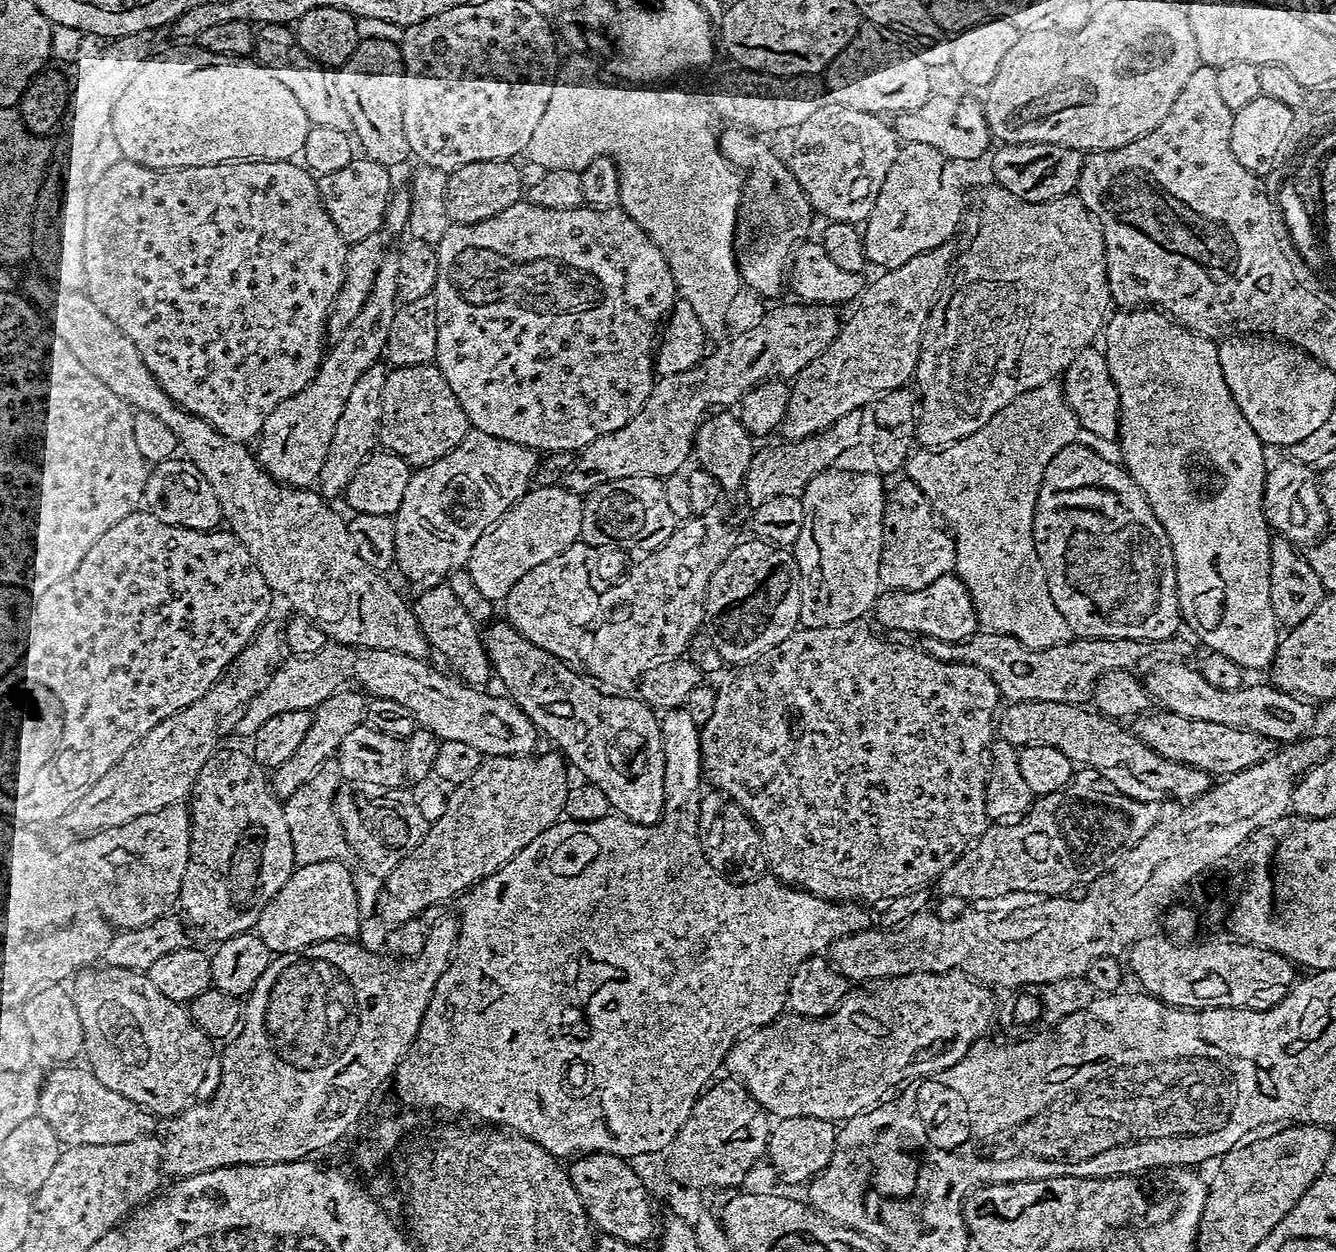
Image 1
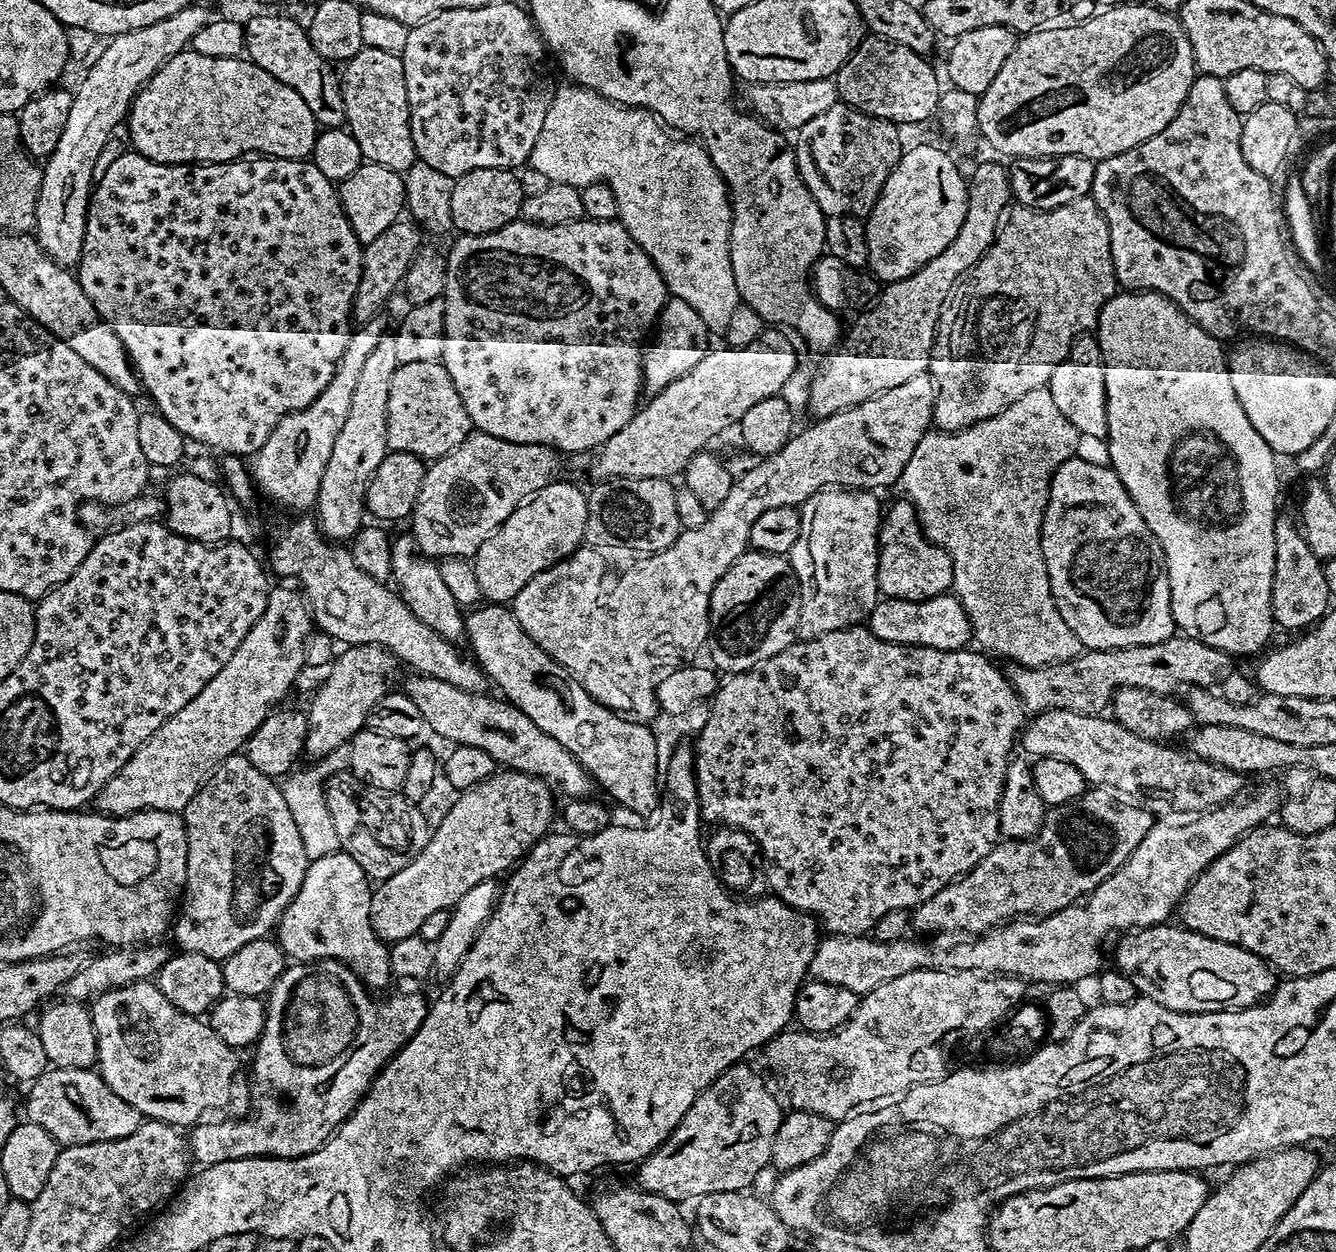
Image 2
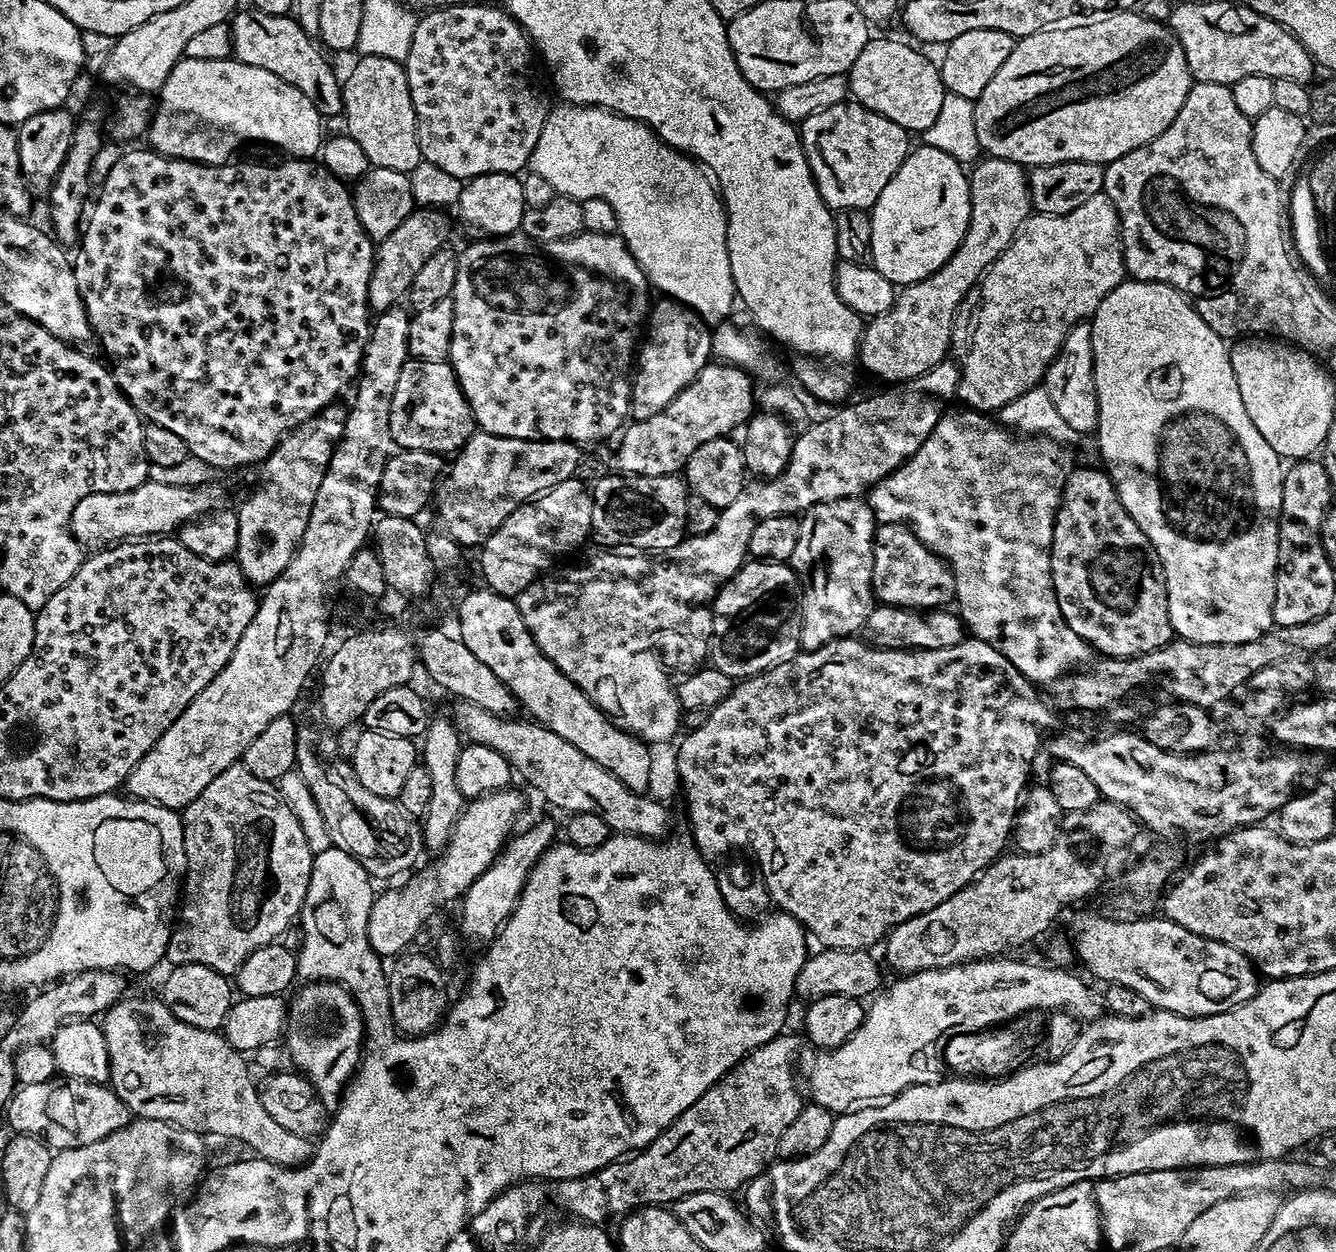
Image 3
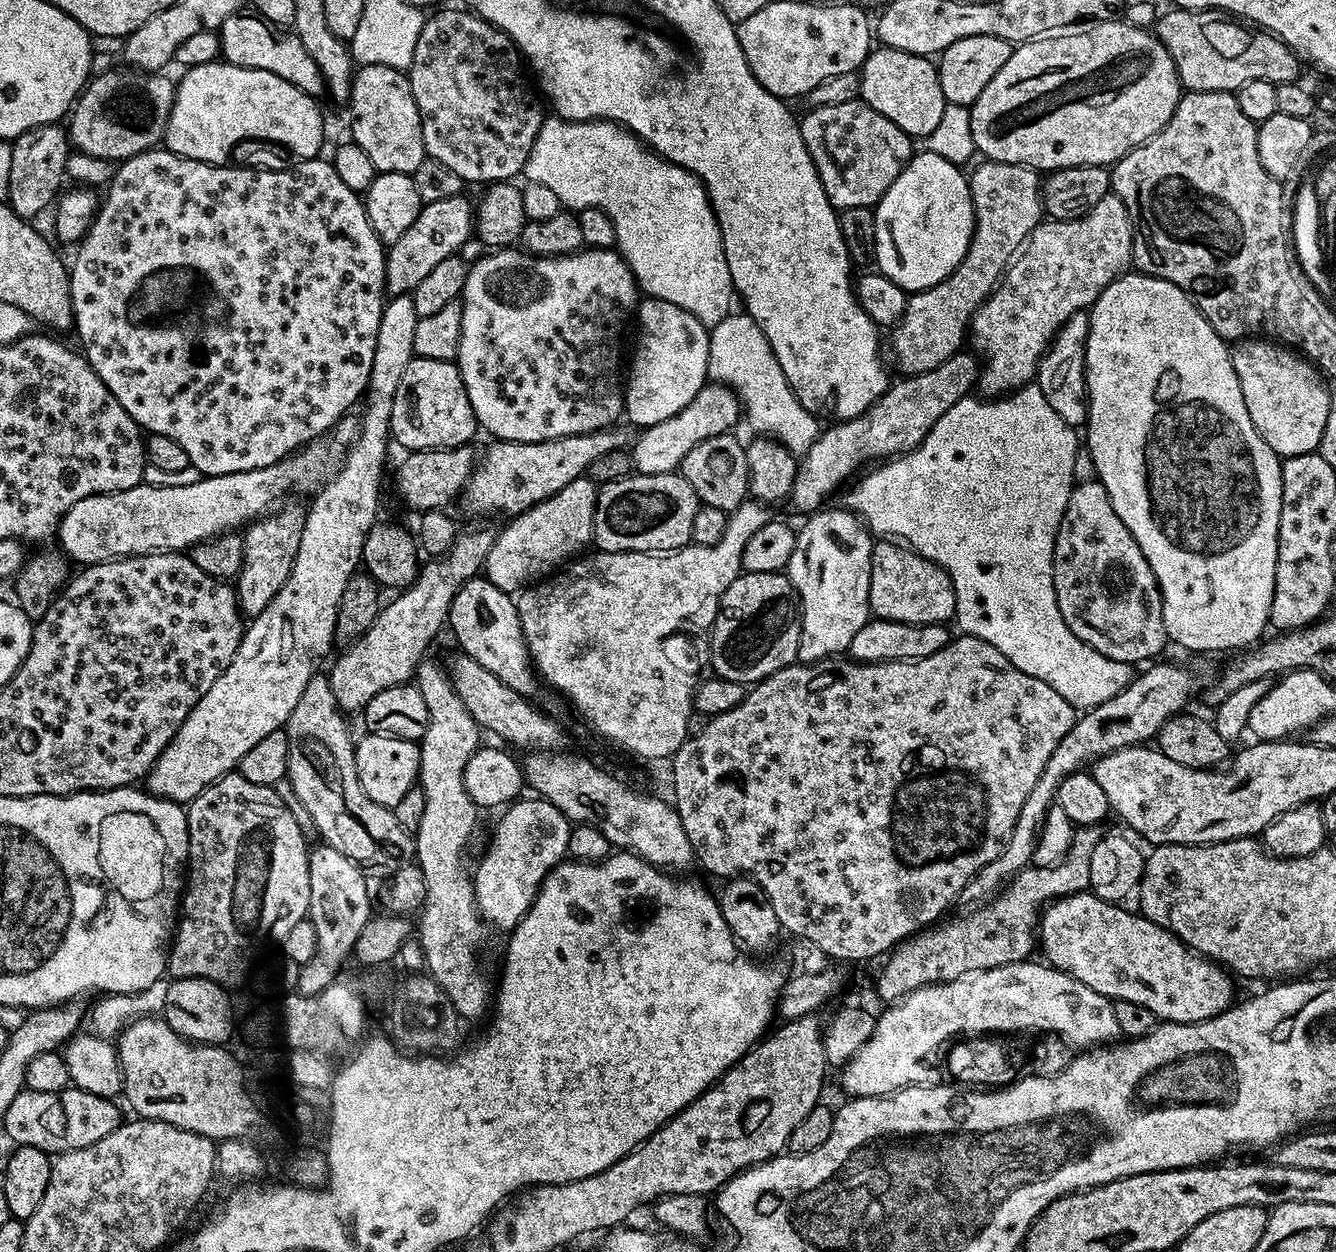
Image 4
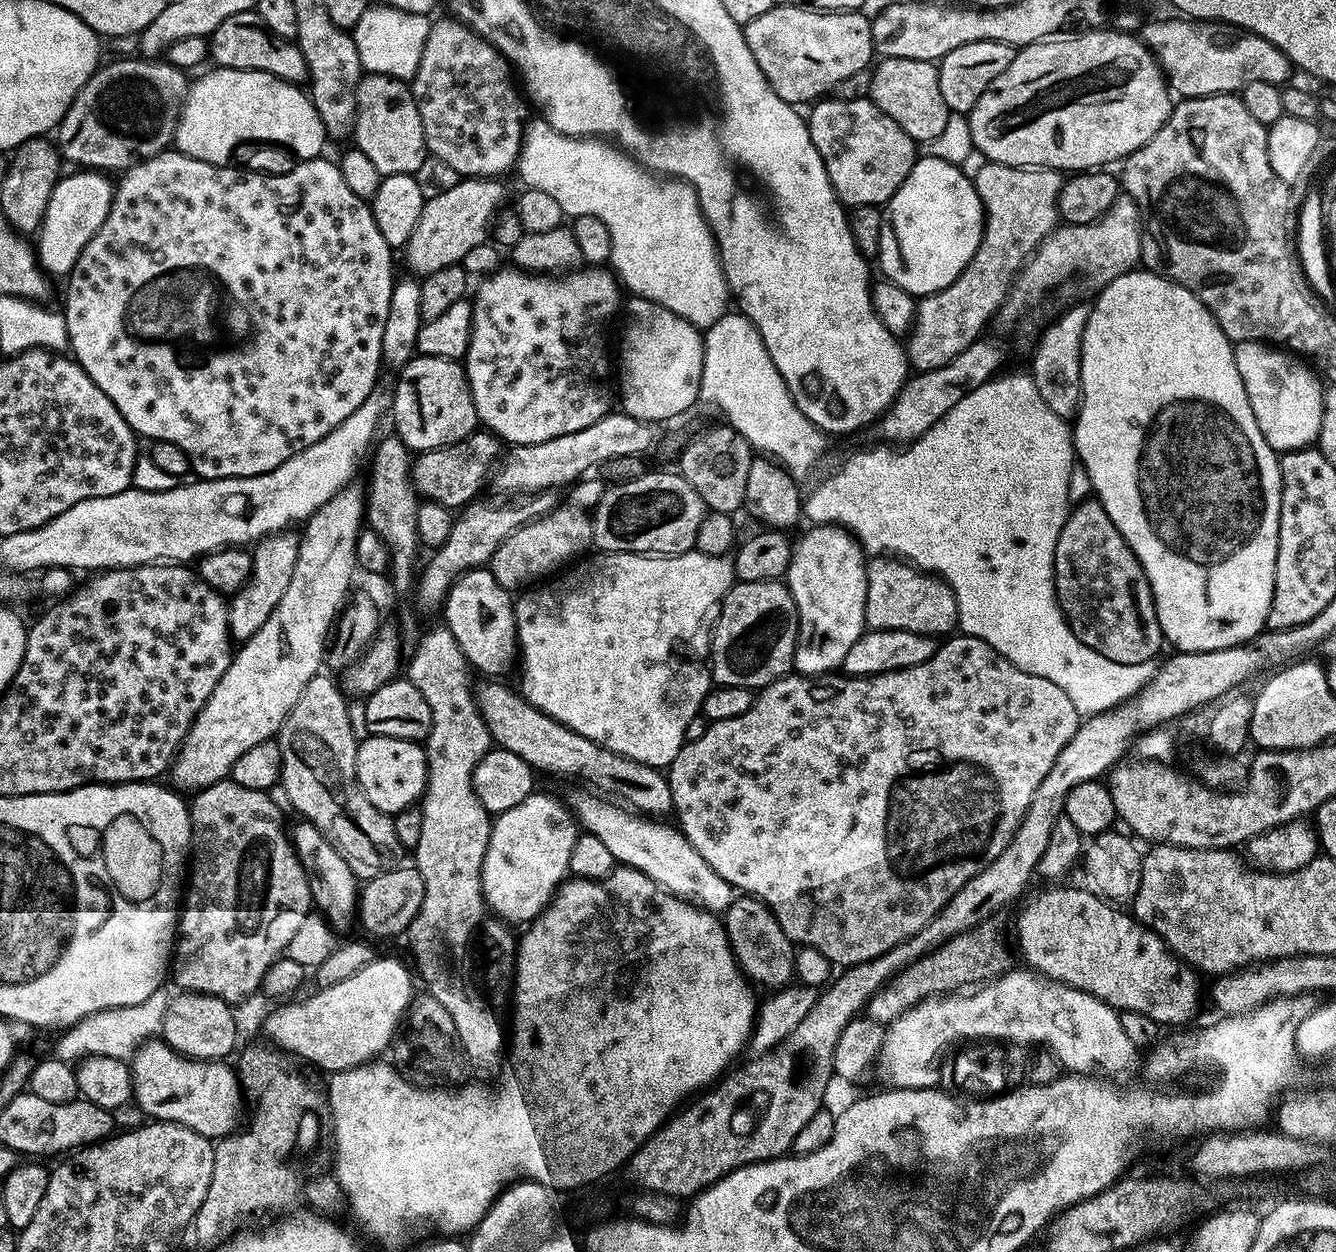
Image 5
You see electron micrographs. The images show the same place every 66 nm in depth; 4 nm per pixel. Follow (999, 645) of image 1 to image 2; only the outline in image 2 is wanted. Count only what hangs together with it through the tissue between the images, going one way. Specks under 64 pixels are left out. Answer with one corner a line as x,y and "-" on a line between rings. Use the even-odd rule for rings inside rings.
1174,634
1161,644
1084,650
1079,656
1038,668
1012,666
1006,675
1029,709
1062,708
1085,712
1093,708
1100,714
1111,705
1113,696
1123,686
1142,687
1171,696
1179,693
1179,688
1215,685
1229,667
1228,660
1229,657
1219,648
1197,640
1195,636

